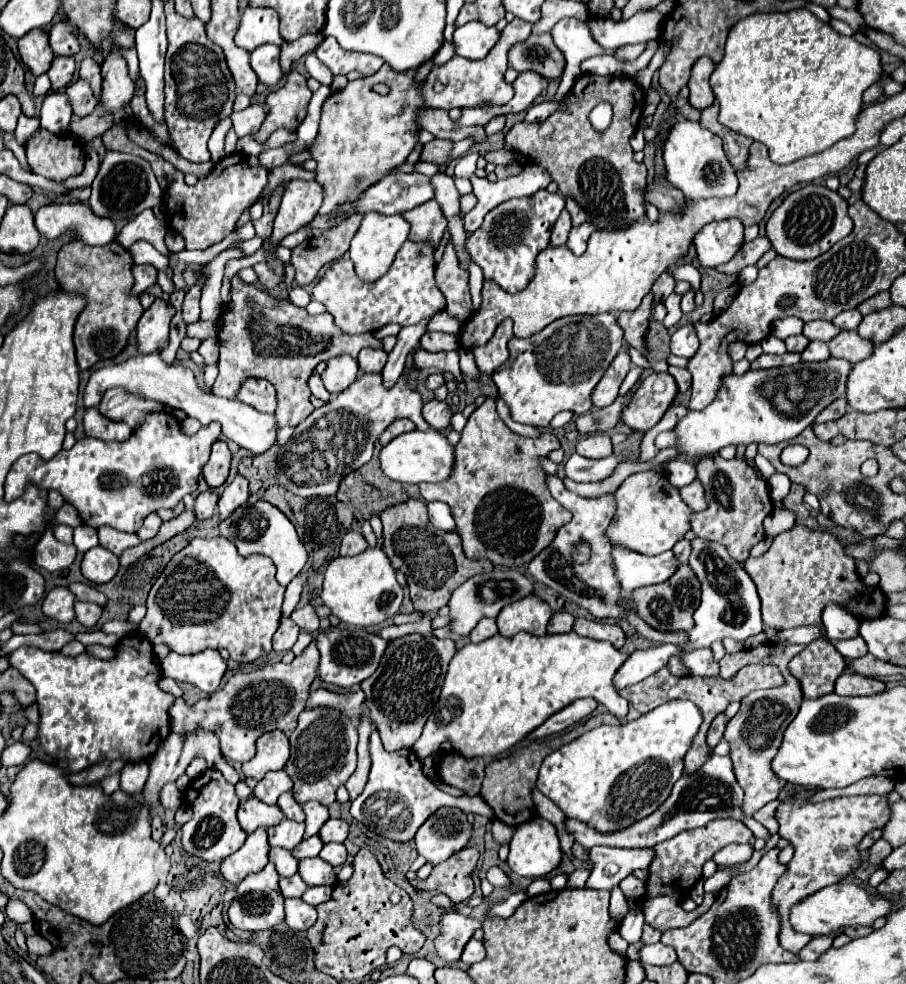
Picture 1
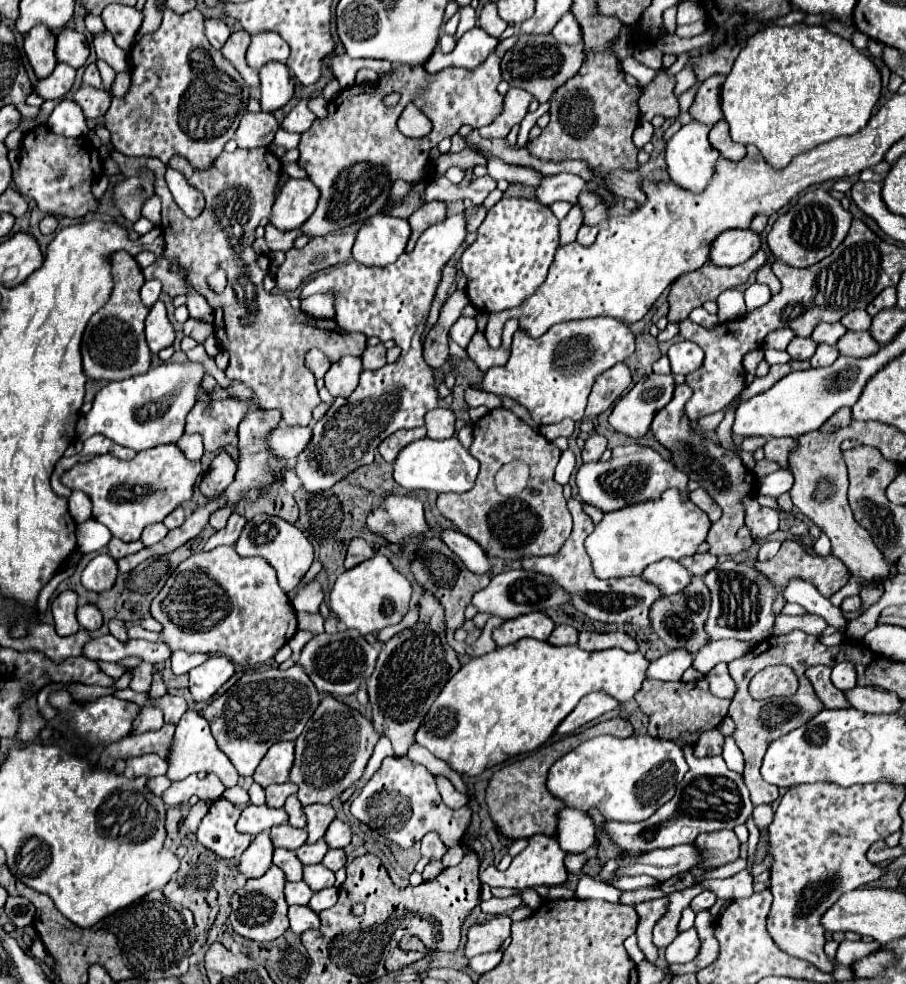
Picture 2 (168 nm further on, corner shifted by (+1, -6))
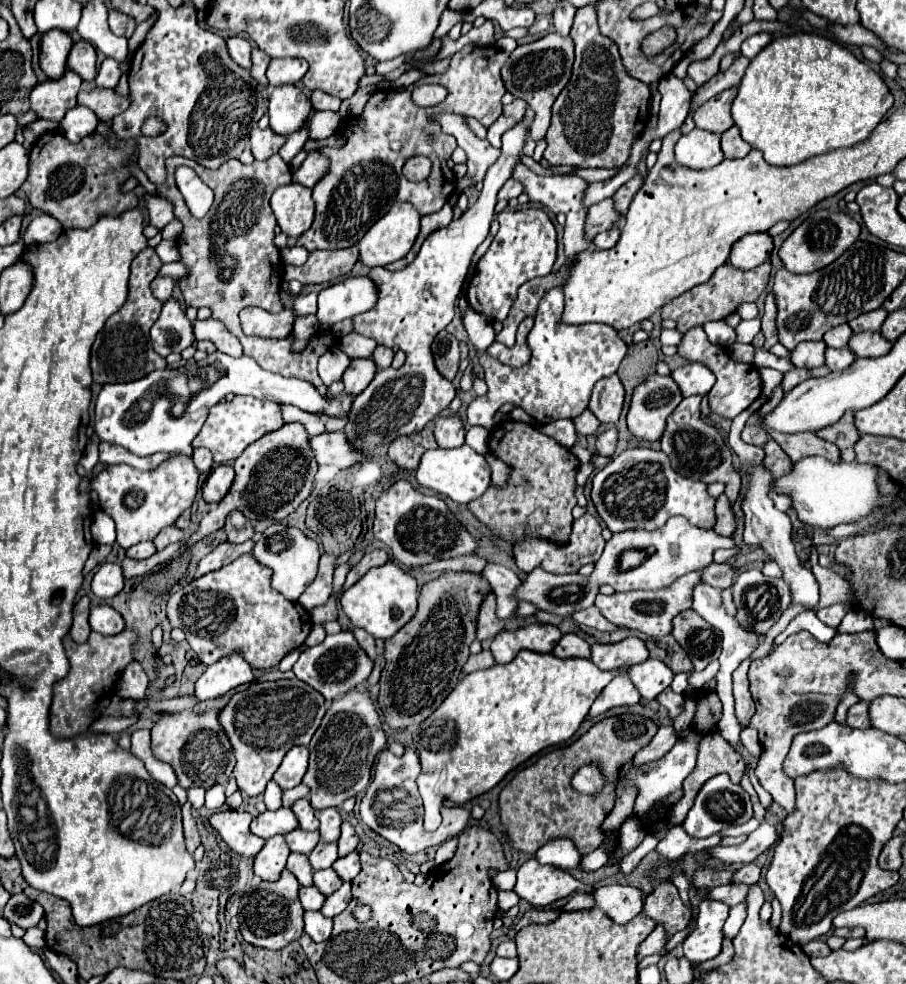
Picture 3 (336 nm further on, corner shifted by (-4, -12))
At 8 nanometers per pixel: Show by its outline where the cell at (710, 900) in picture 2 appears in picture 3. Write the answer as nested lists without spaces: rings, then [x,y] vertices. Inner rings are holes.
[[[702,900],[696,916],[696,930],[684,940],[684,958],[698,964],[720,954],[722,924],[728,918],[728,906],[714,900]]]

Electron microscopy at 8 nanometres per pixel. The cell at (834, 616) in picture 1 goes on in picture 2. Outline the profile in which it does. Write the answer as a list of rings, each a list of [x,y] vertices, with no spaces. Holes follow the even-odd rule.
[[[791,578],[791,582],[787,582],[785,590],[783,590],[783,598],[785,602],[795,602],[801,604],[807,612],[817,614],[821,618],[825,618],[829,622],[829,626],[841,628],[841,632],[845,630],[847,622],[843,620],[841,608],[835,608],[823,594],[819,594],[819,590],[801,578]]]

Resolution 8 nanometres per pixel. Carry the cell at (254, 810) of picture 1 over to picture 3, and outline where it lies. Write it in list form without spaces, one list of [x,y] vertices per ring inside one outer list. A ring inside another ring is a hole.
[[[280,808],[274,812],[266,810],[266,812],[258,814],[250,824],[250,830],[264,840],[272,838],[276,834],[288,834],[294,828],[298,828],[298,820],[296,820],[294,812],[290,812],[288,808]]]

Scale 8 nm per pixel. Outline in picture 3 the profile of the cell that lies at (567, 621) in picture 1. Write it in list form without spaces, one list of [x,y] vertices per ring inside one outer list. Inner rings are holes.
[[[564,634],[552,654],[558,658],[590,658],[590,644],[576,634]]]

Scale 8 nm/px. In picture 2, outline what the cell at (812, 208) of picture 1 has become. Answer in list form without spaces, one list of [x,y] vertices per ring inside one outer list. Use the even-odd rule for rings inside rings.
[[[815,188],[803,194],[787,214],[777,218],[767,236],[767,244],[779,262],[793,268],[809,268],[827,258],[845,240],[851,220],[851,212],[845,210],[839,200],[835,200],[823,188]]]

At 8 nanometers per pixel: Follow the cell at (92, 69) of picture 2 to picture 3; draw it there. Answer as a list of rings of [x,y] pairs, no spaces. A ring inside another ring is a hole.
[[[106,58],[98,70],[98,76],[96,76],[96,86],[100,88],[114,88],[120,80],[120,68],[118,68],[118,62],[112,60],[112,58]]]

